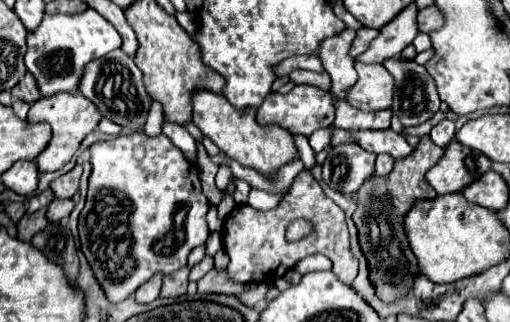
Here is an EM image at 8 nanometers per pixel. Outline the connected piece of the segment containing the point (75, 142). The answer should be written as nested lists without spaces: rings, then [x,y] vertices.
[[[59,92],[55,96],[39,98],[37,104],[31,106],[27,120],[29,122],[49,122],[49,126],[53,128],[51,142],[47,144],[47,148],[39,154],[39,158],[35,162],[37,162],[39,172],[55,172],[71,160],[71,156],[81,146],[83,138],[97,128],[101,114],[99,114],[97,106],[91,100],[87,100],[85,96],[81,96],[79,92],[73,92],[73,94],[71,92]]]

